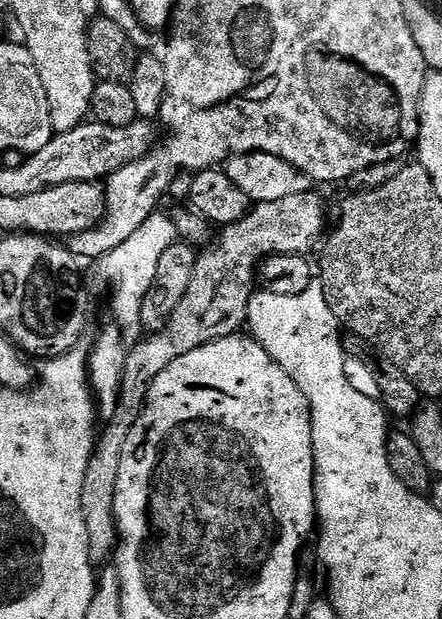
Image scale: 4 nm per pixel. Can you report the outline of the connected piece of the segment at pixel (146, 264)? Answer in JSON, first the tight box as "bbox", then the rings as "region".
{"bbox":[103,212,177,344],"region":[[[158,212],[152,214],[149,219],[147,220],[147,224],[143,224],[143,228],[139,228],[139,232],[135,232],[132,234],[130,238],[125,241],[123,244],[119,244],[119,248],[115,248],[115,252],[111,252],[106,258],[103,260],[103,266],[105,266],[105,274],[107,277],[110,278],[111,282],[109,284],[109,291],[108,293],[111,295],[111,298],[121,298],[121,294],[125,294],[125,322],[115,322],[116,329],[120,330],[126,343],[133,344],[138,341],[142,337],[143,334],[143,315],[145,312],[145,297],[147,296],[147,292],[151,292],[151,284],[155,280],[155,272],[159,269],[159,259],[163,256],[163,252],[165,251],[167,245],[167,239],[165,237],[170,236],[170,238],[176,237],[177,229],[175,228],[175,224],[173,223],[172,217],[167,213],[166,215],[164,212]]]}

